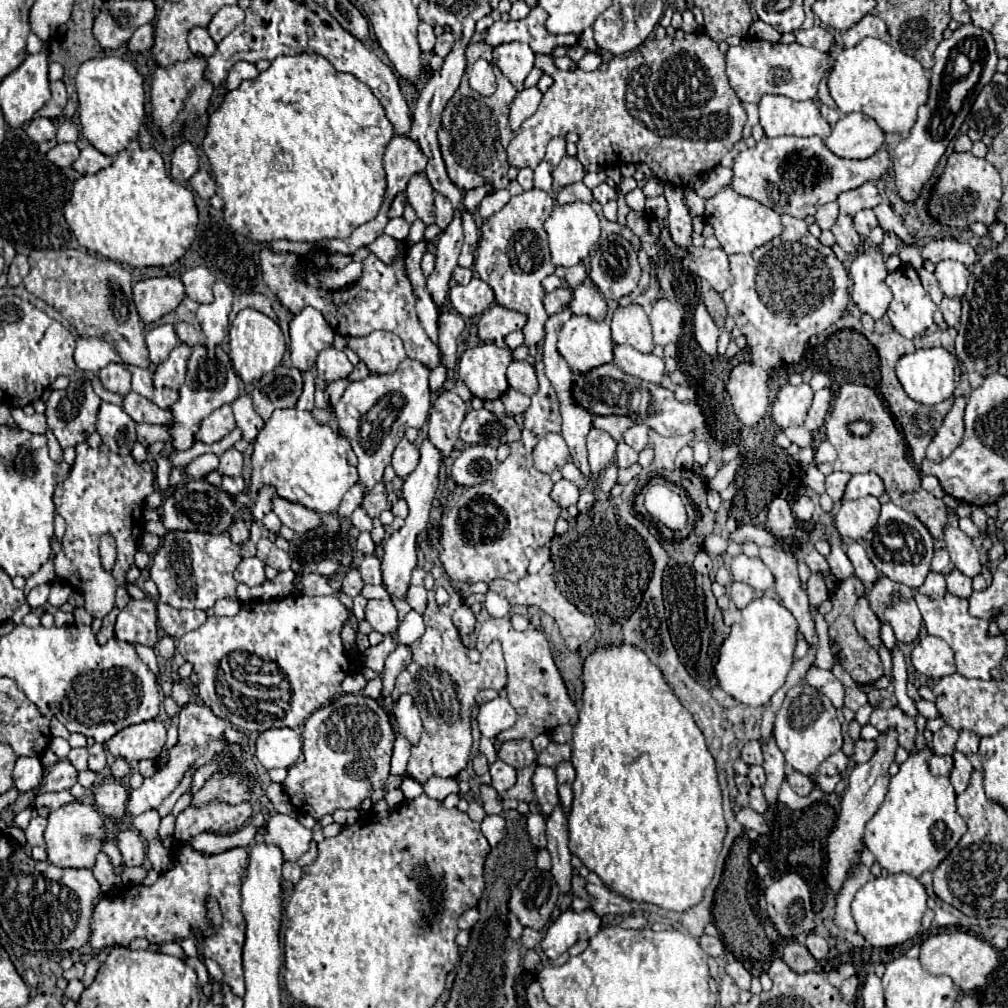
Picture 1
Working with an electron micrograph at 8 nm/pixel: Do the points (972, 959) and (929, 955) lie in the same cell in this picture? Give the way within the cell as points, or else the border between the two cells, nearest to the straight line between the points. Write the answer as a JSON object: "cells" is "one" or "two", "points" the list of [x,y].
{"cells":"one","points":[[965,962]]}

